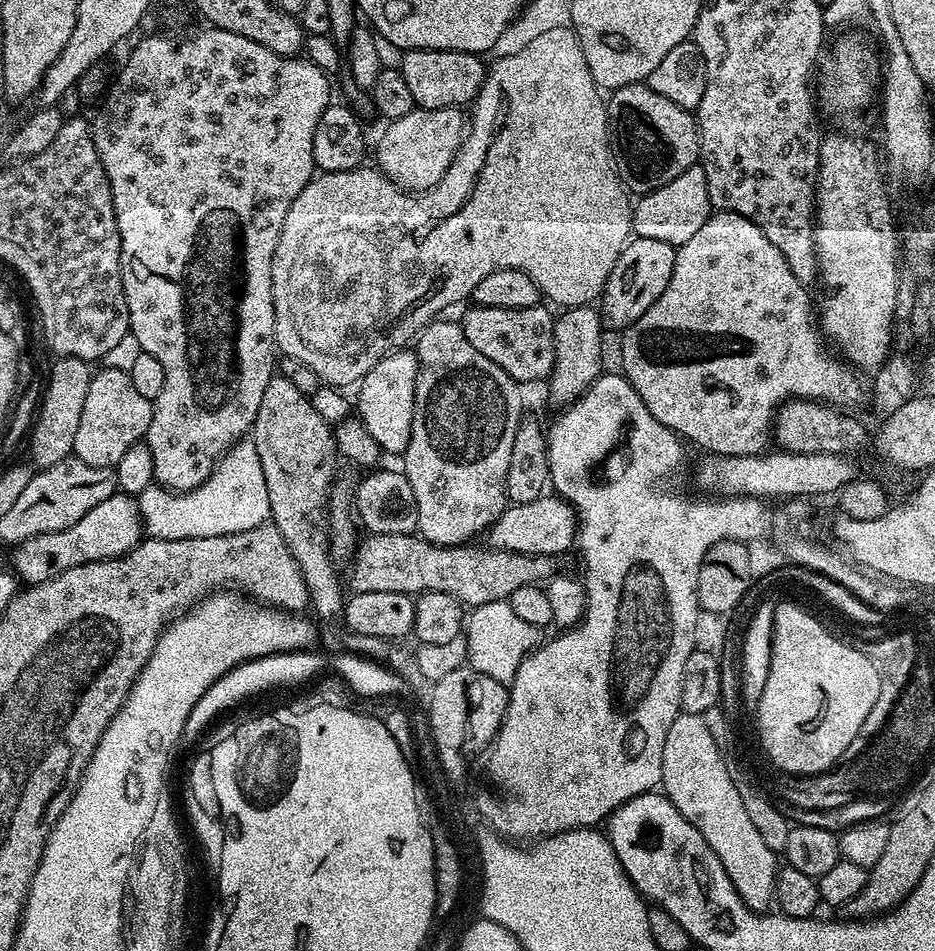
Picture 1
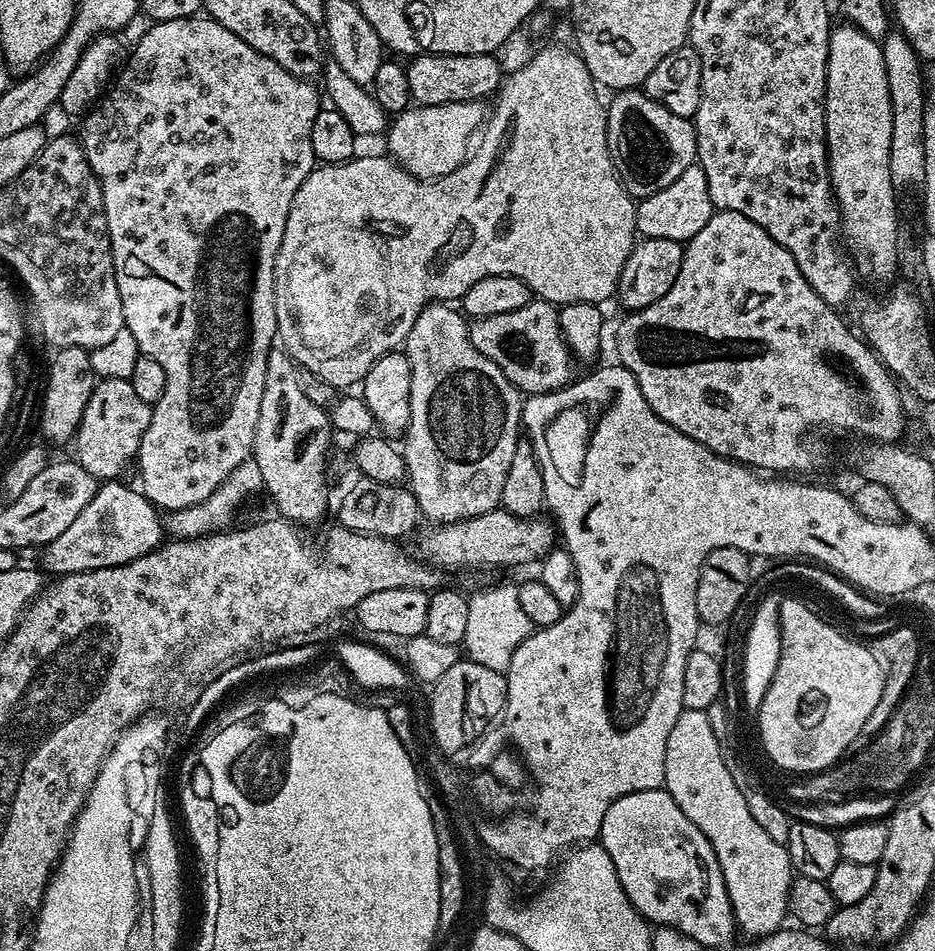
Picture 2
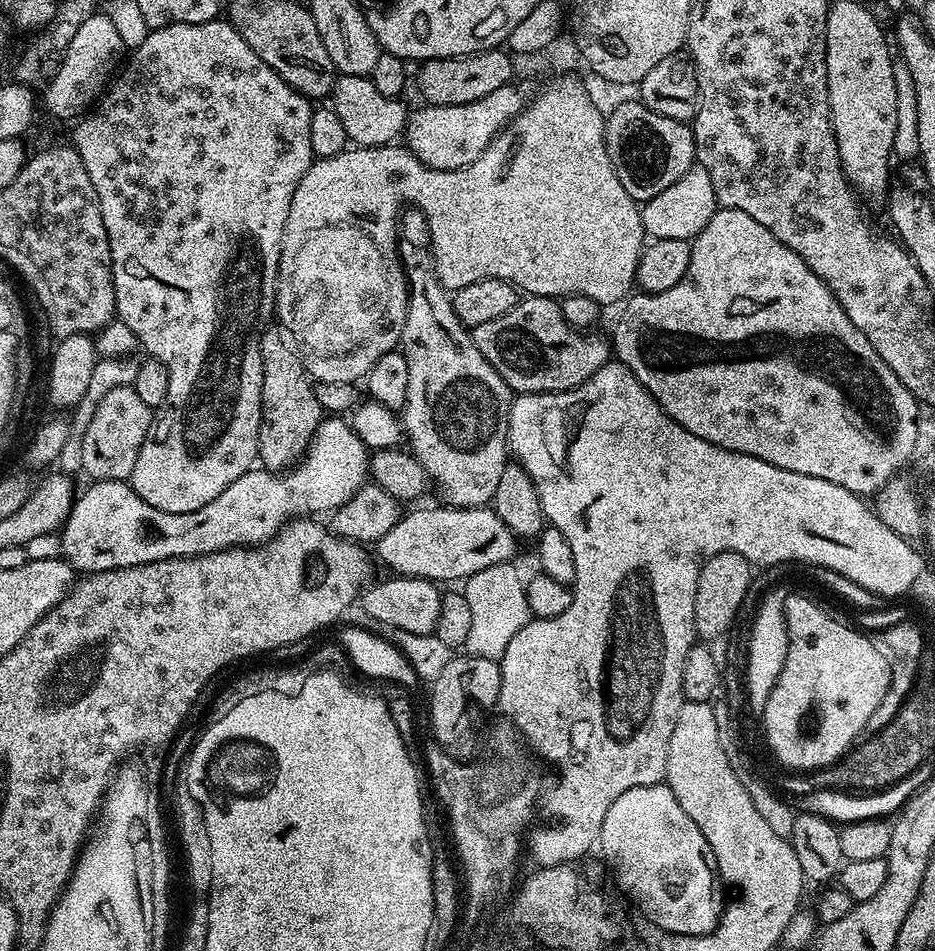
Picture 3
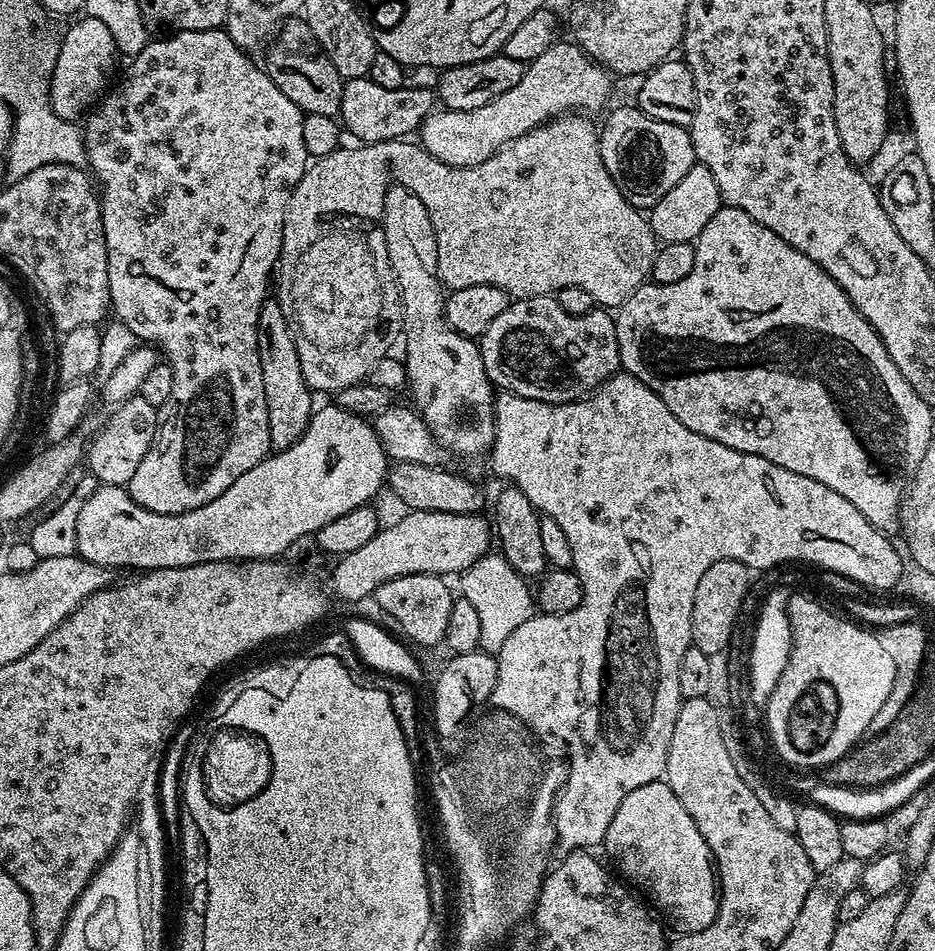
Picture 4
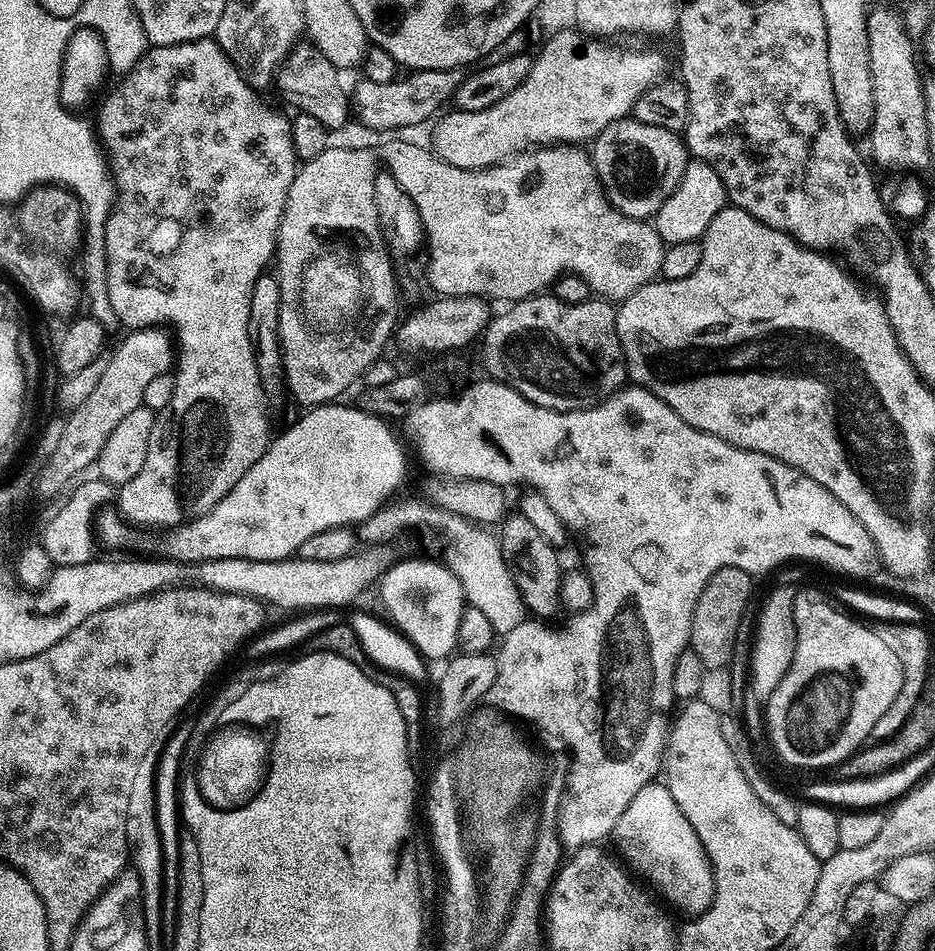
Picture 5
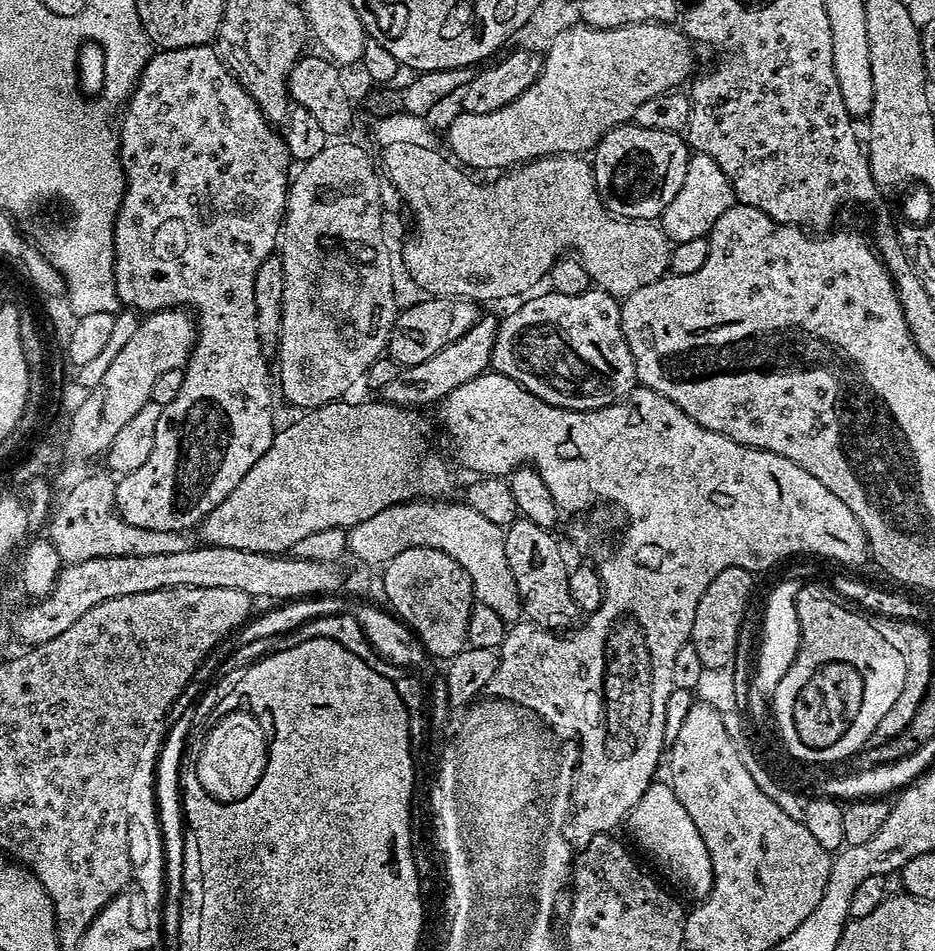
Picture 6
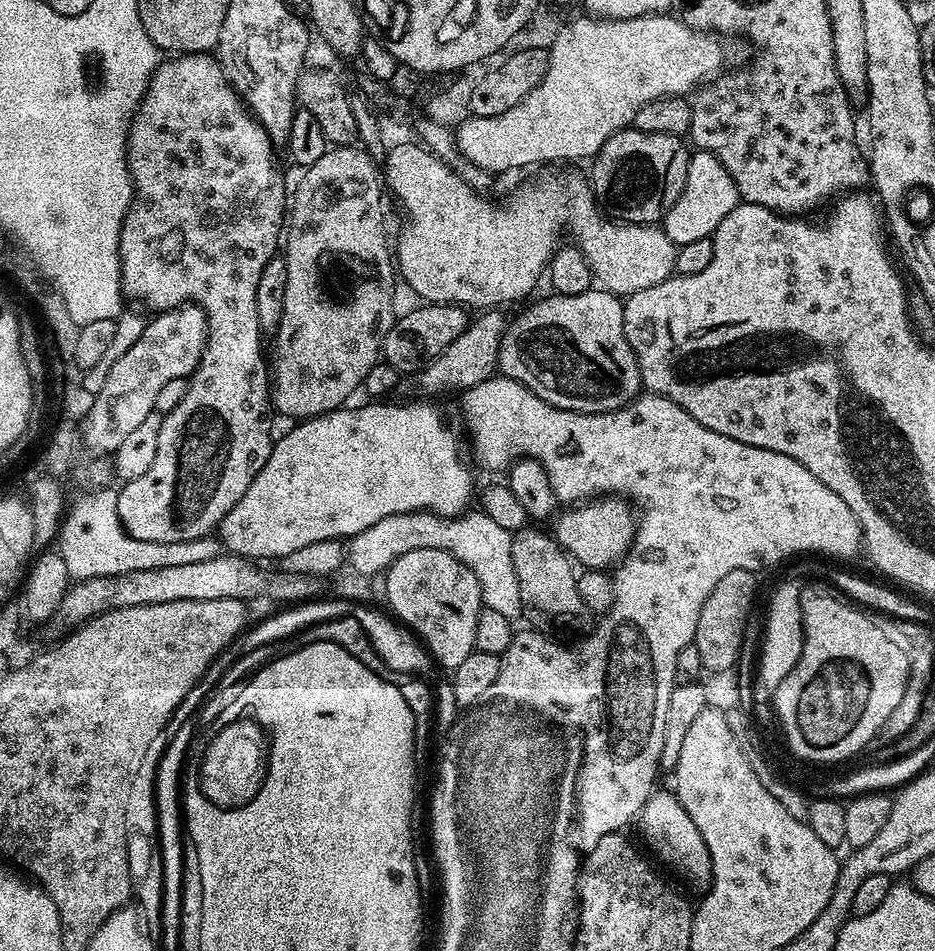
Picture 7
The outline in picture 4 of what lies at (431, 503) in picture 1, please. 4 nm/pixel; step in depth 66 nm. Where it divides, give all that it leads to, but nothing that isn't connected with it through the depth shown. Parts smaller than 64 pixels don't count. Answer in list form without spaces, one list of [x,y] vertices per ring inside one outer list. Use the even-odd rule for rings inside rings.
[[[394,184],[386,190],[385,204],[387,213],[384,215],[384,223],[388,225],[389,252],[396,266],[392,278],[400,288],[400,306],[404,309],[402,344],[404,340],[405,354],[402,359],[408,370],[407,387],[412,388],[411,403],[441,449],[449,448],[456,456],[480,456],[483,452],[485,455],[491,449],[492,439],[496,437],[494,385],[484,369],[479,343],[473,337],[458,334],[446,326],[443,317],[446,296],[442,285],[433,279],[433,271],[428,265],[428,257],[433,252],[433,230],[429,227],[428,211],[417,195],[410,194],[409,190],[404,192],[404,188],[400,189]]]

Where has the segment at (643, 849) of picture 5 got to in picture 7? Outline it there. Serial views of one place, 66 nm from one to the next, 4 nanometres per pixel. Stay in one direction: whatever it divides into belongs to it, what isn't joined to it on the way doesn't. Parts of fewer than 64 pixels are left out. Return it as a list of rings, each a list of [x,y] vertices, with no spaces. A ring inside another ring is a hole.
[[[653,793],[646,802],[638,817],[638,825],[644,831],[644,840],[656,851],[655,859],[669,864],[680,876],[693,880],[696,884],[707,885],[712,879],[712,855],[704,839],[698,834],[694,822],[686,814],[682,802],[678,802],[675,794]]]

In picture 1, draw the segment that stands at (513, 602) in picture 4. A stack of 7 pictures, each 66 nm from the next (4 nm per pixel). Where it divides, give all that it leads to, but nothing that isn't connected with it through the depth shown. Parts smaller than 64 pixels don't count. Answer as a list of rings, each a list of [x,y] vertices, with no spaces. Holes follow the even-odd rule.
[[[507,600],[486,602],[471,609],[466,616],[466,627],[463,629],[462,637],[468,644],[467,663],[474,671],[489,675],[502,685],[511,685],[520,663],[540,647],[540,635],[541,629],[518,618]]]

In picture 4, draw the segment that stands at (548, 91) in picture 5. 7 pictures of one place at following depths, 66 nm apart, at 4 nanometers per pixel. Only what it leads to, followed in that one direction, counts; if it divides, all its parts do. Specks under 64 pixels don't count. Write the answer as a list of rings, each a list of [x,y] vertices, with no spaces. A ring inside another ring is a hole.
[[[555,42],[552,44],[537,60],[533,60],[525,67],[522,82],[518,82],[518,86],[506,90],[506,94],[498,94],[498,98],[494,98],[494,102],[486,102],[486,106],[478,106],[478,110],[473,112],[431,111],[418,129],[419,143],[434,159],[440,161],[441,164],[448,165],[449,168],[473,168],[486,162],[486,158],[493,156],[502,146],[514,142],[514,138],[534,130],[540,124],[547,124],[548,121],[568,113],[593,114],[592,112],[598,111],[607,102],[608,95],[612,92],[613,77],[601,64],[591,60],[575,42],[567,43]]]

